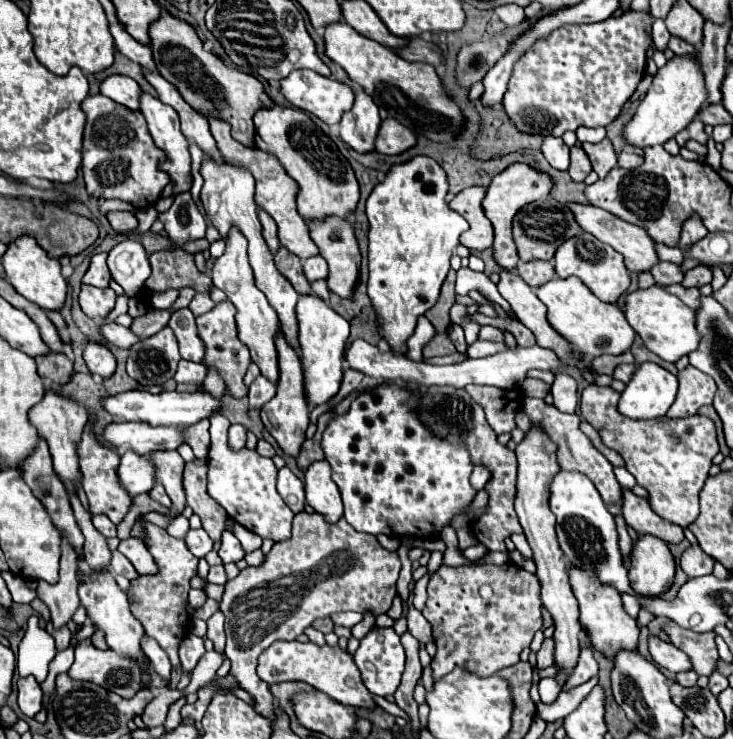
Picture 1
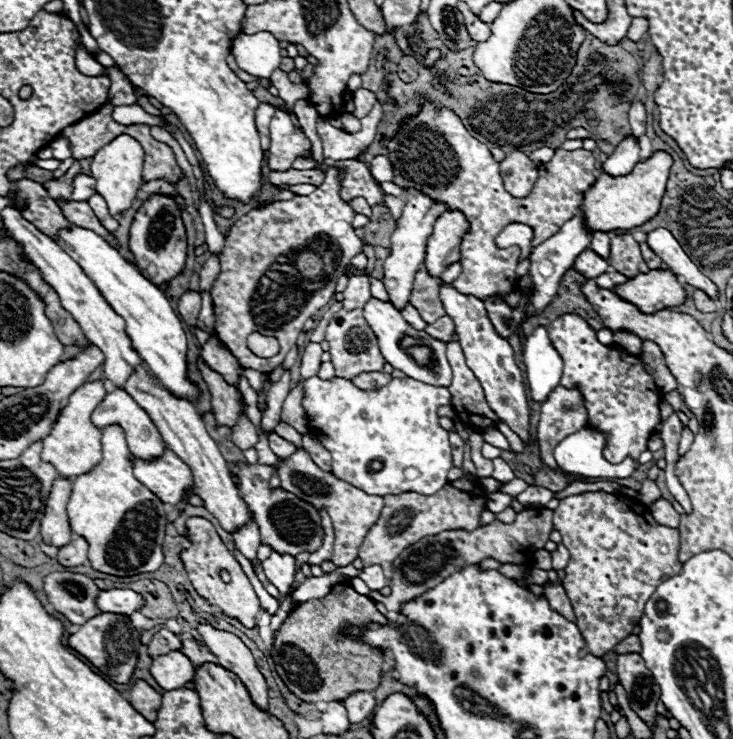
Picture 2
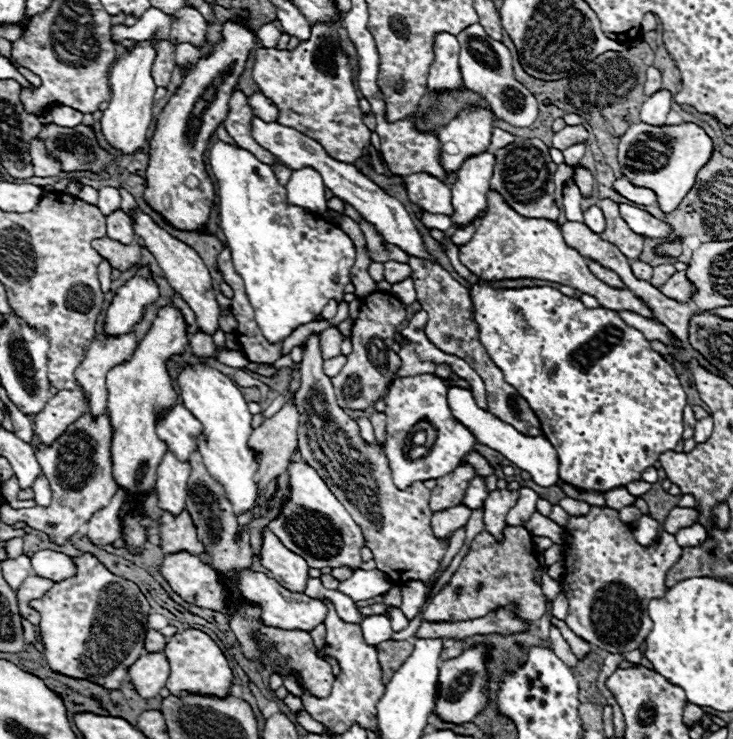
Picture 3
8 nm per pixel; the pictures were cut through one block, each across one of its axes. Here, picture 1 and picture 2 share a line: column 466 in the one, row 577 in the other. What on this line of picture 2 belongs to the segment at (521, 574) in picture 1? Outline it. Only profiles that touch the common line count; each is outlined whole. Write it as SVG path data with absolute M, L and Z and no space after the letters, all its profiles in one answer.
M582 492L560 500L560 506L554 510L554 530L562 534L562 544L570 552L570 562L564 568L566 576L562 580L568 598L572 600L576 612L576 624L586 638L586 654L604 656L618 642L628 638L638 626L644 606L654 594L656 586L674 574L680 574L682 564L678 560L680 550L680 532L678 528L660 526L646 504L640 504L636 498L626 498L622 494L608 492Z

